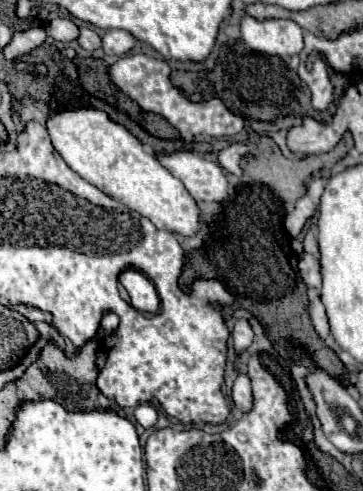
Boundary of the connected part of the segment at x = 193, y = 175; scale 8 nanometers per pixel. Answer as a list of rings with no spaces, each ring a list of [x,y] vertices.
[[[178,150],[172,154],[156,154],[156,158],[164,168],[168,168],[176,178],[180,178],[180,182],[196,202],[212,202],[226,198],[228,182],[224,178],[224,170],[218,164],[186,150]]]

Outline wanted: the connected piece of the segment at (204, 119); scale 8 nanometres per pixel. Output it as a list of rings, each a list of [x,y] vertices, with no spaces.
[[[134,54],[134,56],[124,56],[110,68],[112,82],[126,92],[142,110],[162,114],[174,128],[178,128],[180,136],[186,142],[192,142],[194,136],[212,136],[212,138],[232,138],[238,132],[242,132],[242,118],[232,114],[224,102],[214,96],[204,102],[192,102],[184,98],[178,90],[174,90],[170,82],[170,68],[164,60],[150,58],[146,54]]]

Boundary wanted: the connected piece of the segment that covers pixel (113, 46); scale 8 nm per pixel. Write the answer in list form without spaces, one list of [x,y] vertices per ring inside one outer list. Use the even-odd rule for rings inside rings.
[[[108,30],[102,38],[102,50],[108,56],[122,56],[128,54],[136,44],[136,38],[128,34],[128,30]]]

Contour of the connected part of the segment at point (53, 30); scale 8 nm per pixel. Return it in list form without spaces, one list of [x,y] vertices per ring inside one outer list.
[[[68,18],[50,20],[46,24],[46,32],[48,32],[48,36],[52,36],[54,40],[60,40],[60,42],[74,42],[80,36],[80,28]]]

